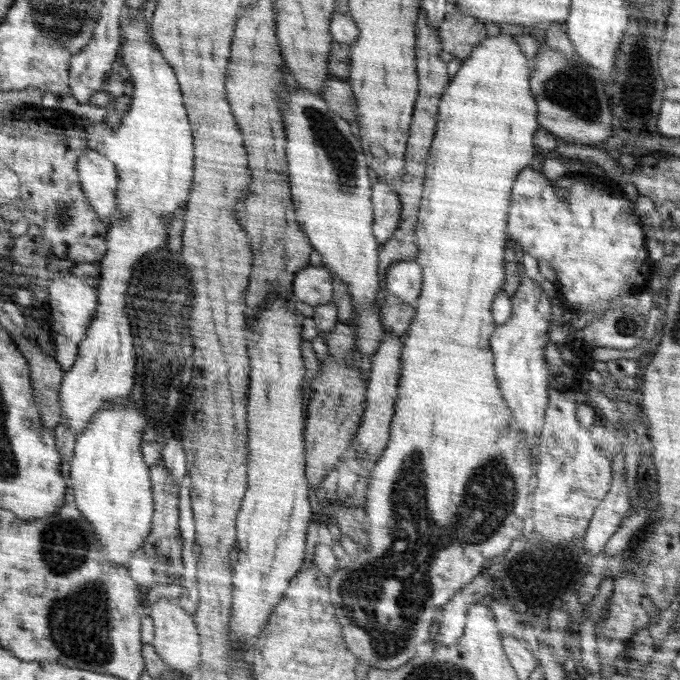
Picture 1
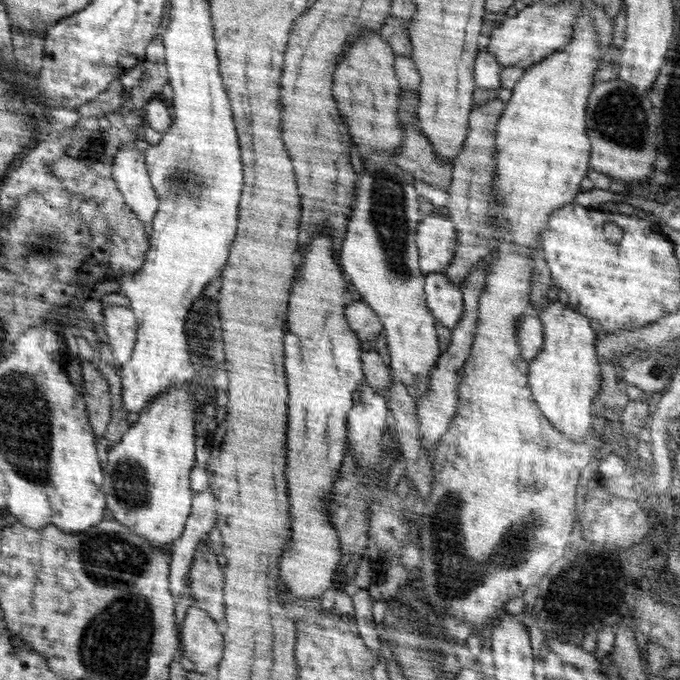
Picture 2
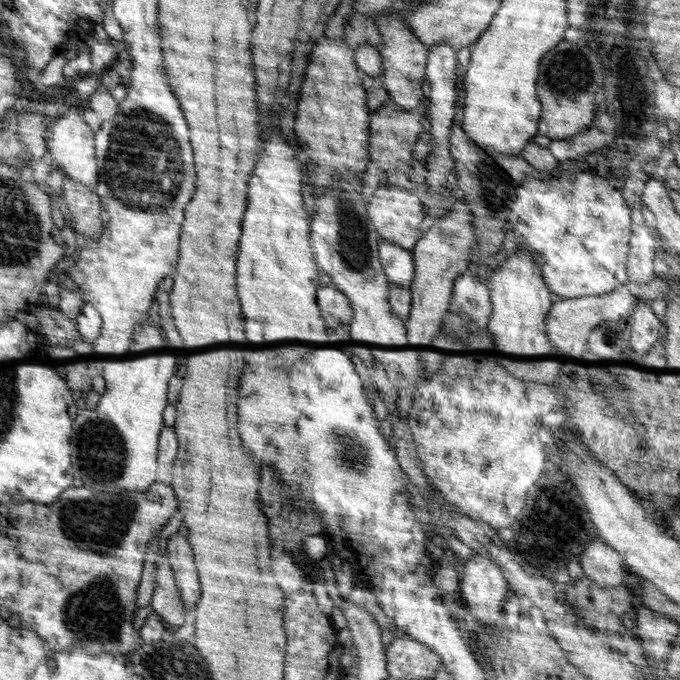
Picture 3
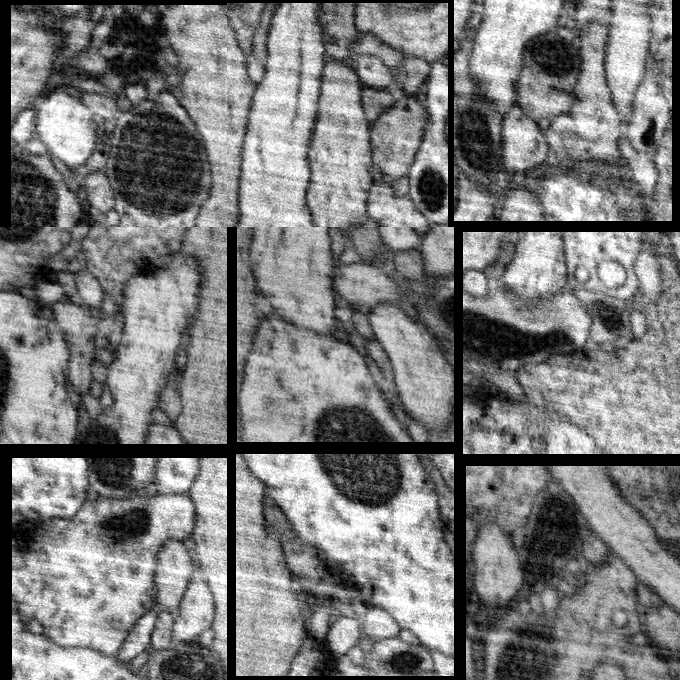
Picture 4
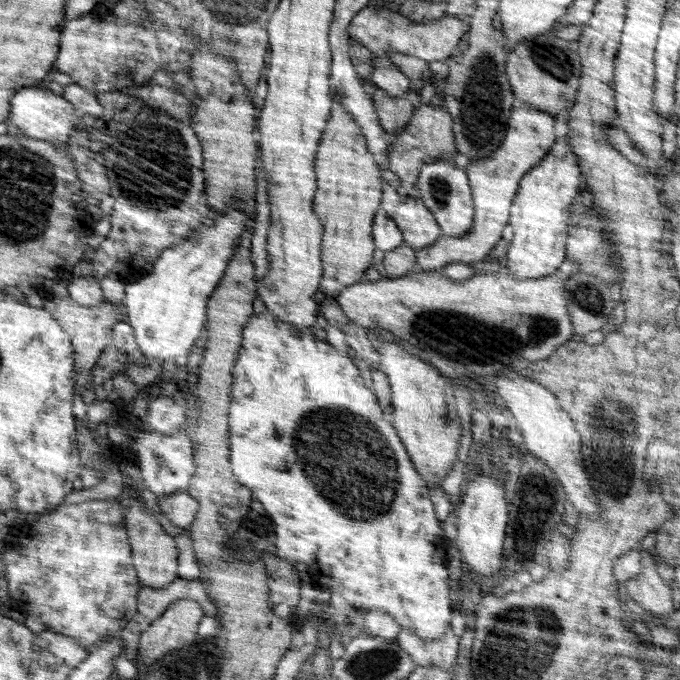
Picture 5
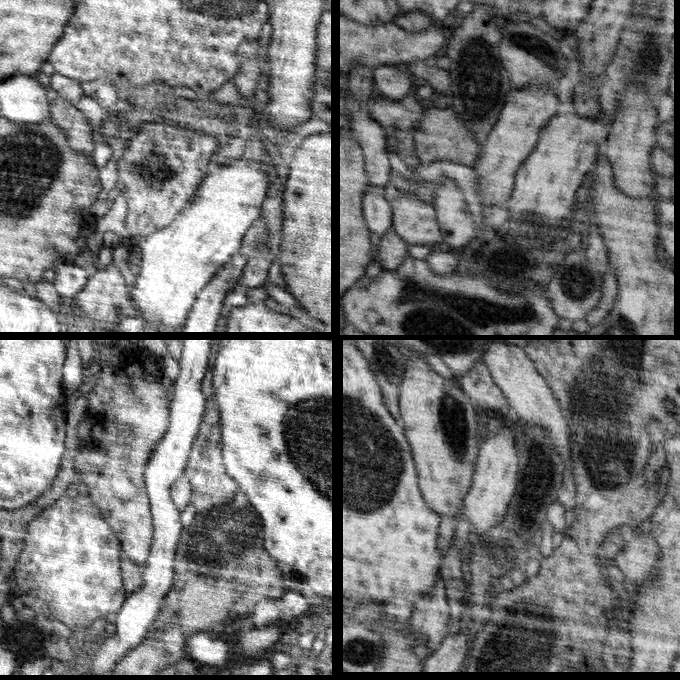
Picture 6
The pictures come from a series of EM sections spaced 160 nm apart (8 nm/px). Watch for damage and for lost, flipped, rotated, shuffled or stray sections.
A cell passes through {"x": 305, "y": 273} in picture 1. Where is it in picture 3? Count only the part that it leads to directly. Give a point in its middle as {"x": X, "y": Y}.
{"x": 337, "y": 311}

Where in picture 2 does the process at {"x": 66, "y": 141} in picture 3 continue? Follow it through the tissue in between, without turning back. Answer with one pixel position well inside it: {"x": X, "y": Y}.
{"x": 131, "y": 173}

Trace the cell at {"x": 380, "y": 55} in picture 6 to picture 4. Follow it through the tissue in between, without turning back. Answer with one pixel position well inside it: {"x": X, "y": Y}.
{"x": 429, "y": 32}

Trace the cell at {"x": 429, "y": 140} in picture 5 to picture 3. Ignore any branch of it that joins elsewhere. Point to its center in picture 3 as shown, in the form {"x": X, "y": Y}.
{"x": 393, "y": 133}

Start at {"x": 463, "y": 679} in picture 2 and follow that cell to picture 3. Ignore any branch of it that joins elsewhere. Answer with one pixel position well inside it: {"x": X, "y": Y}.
{"x": 406, "y": 660}

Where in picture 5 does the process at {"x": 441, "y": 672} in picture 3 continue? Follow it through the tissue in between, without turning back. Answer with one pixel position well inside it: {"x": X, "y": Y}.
{"x": 443, "y": 653}

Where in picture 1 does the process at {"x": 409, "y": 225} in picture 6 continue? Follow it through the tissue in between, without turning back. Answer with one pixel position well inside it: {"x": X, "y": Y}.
{"x": 387, "y": 206}

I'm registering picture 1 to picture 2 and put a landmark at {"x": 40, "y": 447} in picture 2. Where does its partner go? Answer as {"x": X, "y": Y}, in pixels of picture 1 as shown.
{"x": 4, "y": 429}

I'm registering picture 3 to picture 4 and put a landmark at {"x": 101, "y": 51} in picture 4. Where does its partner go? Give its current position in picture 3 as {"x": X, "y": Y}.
{"x": 91, "y": 51}

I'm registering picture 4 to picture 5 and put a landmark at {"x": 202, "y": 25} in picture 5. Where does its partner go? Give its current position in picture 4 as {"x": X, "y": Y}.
{"x": 212, "y": 29}

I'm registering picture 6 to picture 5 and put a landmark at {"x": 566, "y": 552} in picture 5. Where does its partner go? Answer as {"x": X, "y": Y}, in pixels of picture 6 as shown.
{"x": 568, "y": 544}

